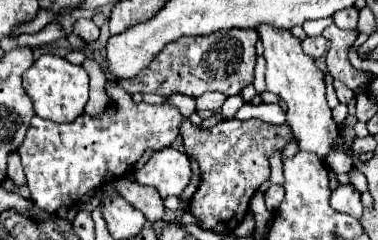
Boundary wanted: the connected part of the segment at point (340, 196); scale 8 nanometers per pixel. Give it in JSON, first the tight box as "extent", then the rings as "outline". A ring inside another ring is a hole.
{"extent":[330,184,362,218],"outline":[[[340,184],[336,190],[330,194],[330,206],[338,212],[350,214],[354,218],[362,216],[362,202],[360,202],[360,192],[352,184]]]}

